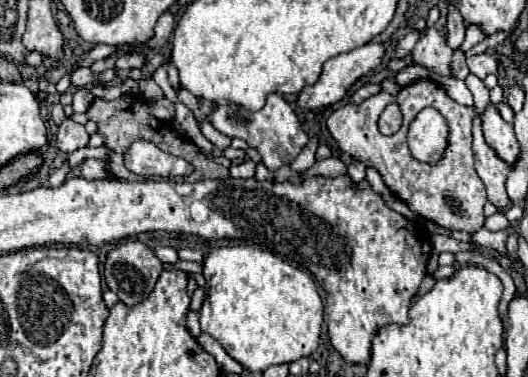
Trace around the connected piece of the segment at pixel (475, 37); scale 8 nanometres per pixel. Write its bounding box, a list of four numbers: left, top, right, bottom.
[461,25,485,51]

